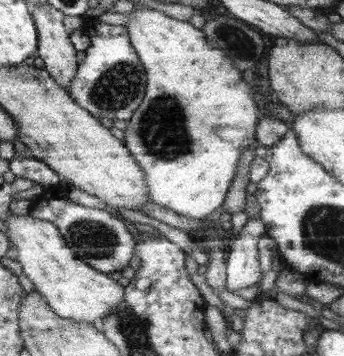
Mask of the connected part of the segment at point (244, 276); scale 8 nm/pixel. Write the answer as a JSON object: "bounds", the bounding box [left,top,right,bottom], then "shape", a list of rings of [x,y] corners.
{"bounds":[226,217,266,292],"shape":[[[261,217],[248,219],[239,235],[229,240],[226,288],[231,292],[251,288],[264,276],[259,258],[258,242],[266,234]]]}

